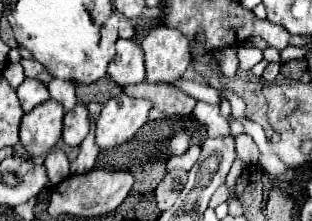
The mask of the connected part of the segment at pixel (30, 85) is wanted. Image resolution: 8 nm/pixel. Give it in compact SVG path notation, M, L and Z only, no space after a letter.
M26 78L16 88L16 94L18 94L20 106L24 108L24 112L30 112L34 106L38 106L38 104L42 104L42 102L46 102L50 98L46 84L36 82L36 80L30 80L30 78Z

